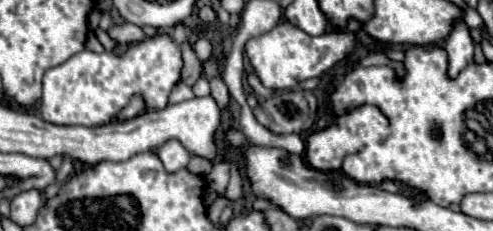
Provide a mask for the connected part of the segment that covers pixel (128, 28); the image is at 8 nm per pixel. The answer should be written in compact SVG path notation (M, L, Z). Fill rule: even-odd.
M125 23L125 25L121 25L121 27L113 25L113 27L109 29L109 35L111 35L121 47L127 47L127 45L131 45L131 43L143 41L143 39L147 37L147 35L143 33L143 29L137 27L137 25L133 25L133 23Z

